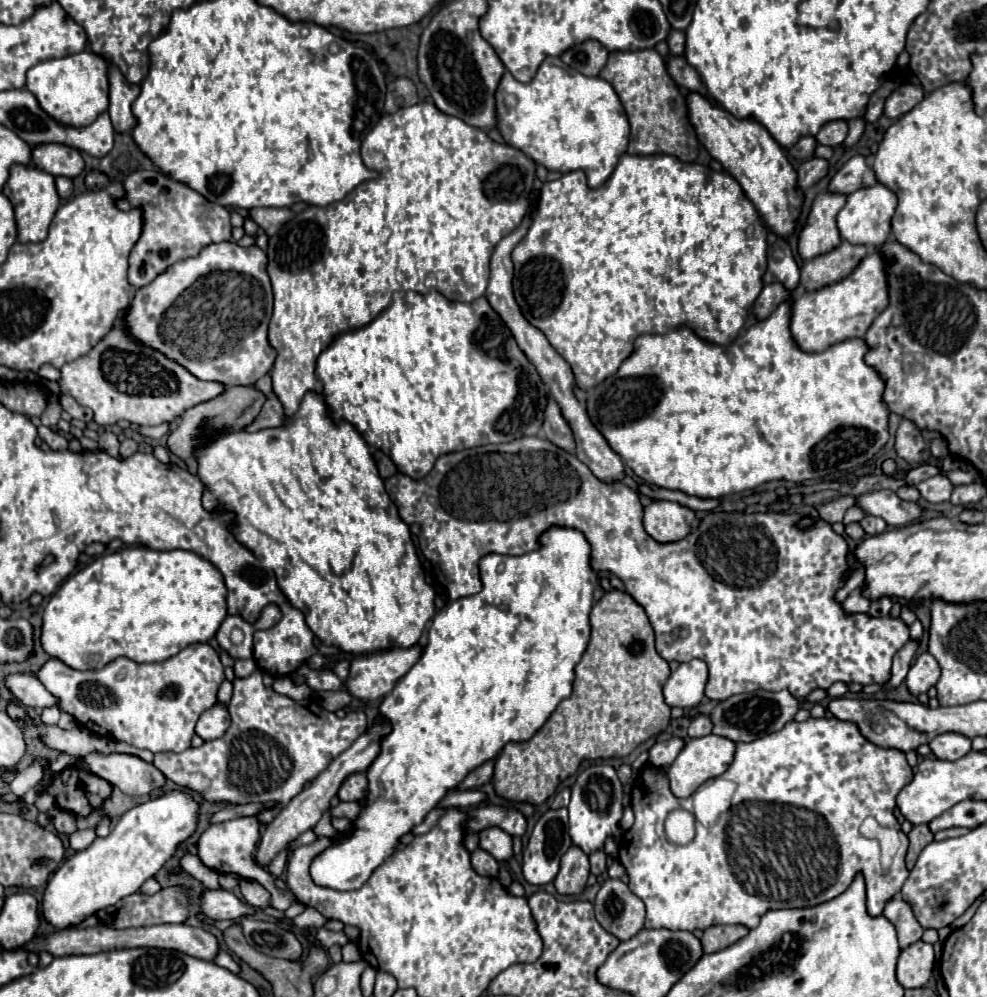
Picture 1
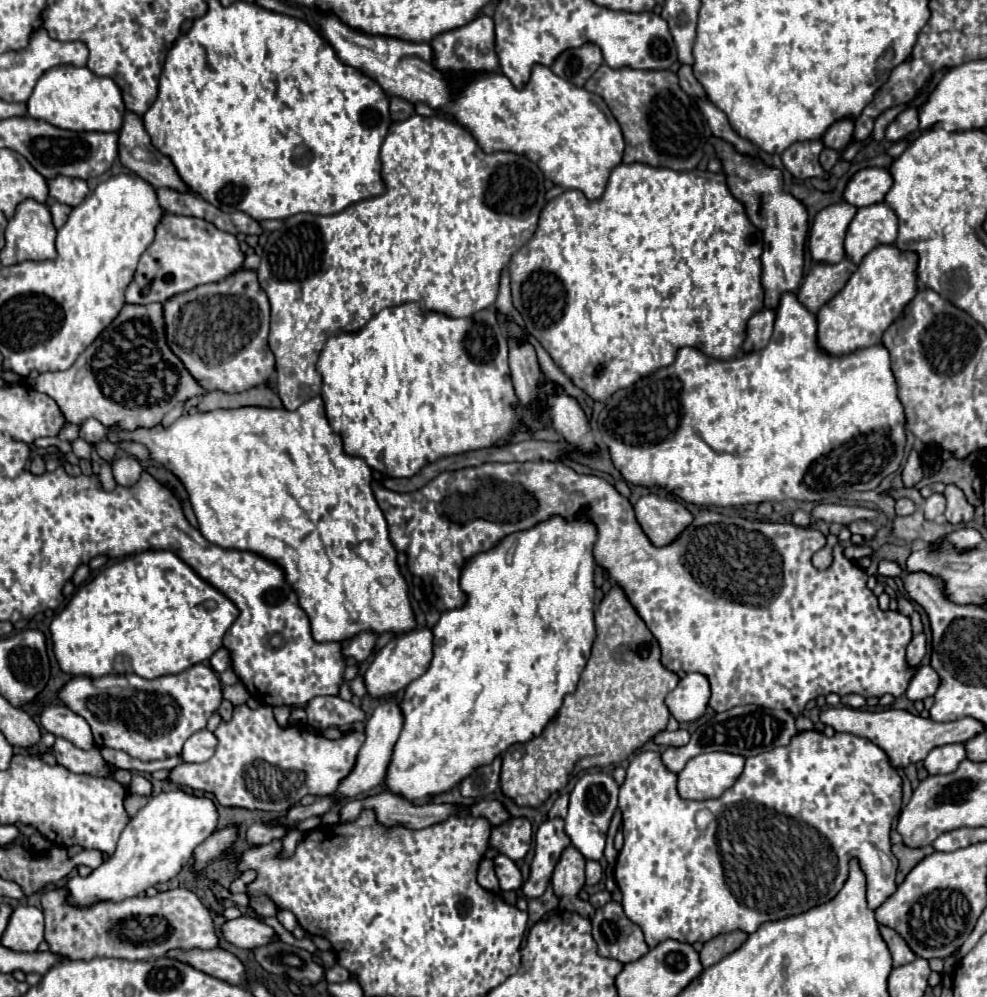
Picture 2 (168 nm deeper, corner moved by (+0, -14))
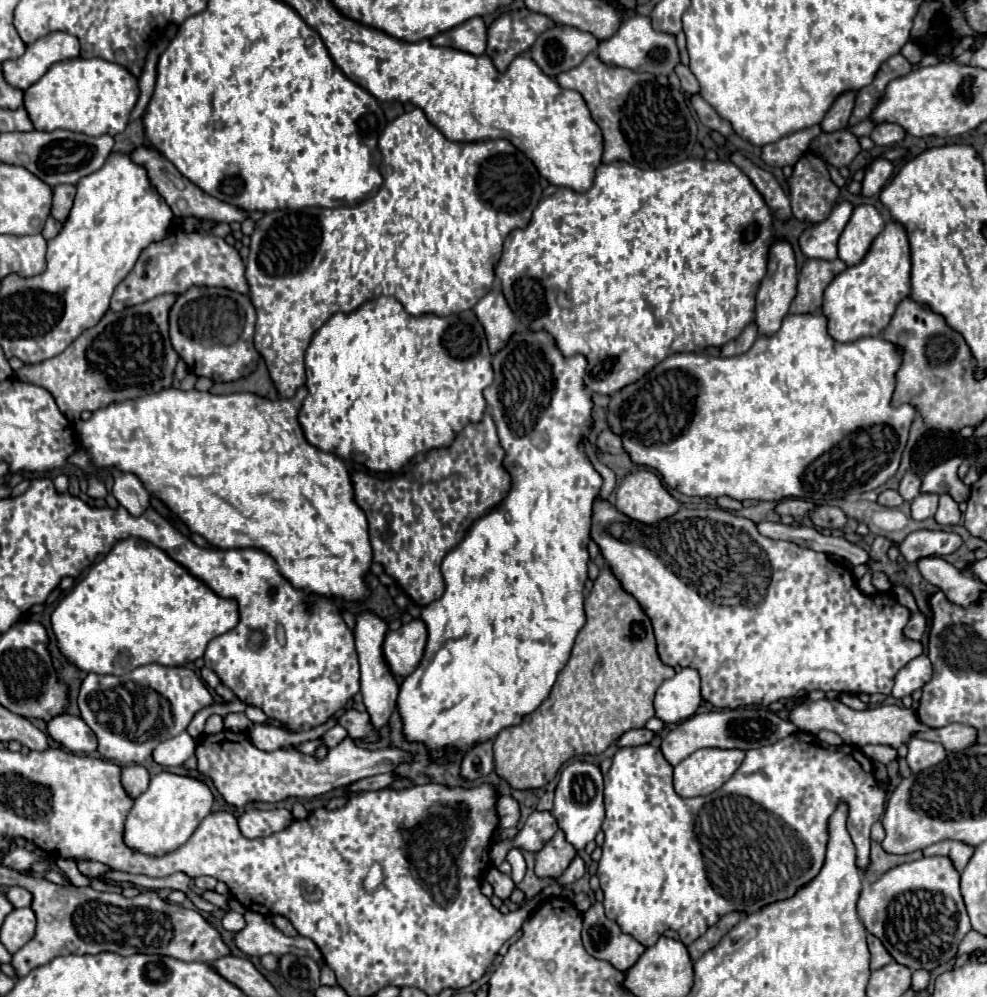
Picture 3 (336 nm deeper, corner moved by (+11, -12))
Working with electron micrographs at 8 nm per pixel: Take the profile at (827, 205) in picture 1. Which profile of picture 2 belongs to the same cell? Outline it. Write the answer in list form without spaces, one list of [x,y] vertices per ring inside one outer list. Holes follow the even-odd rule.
[[[839,202],[823,208],[811,226],[809,232],[809,252],[817,262],[841,262],[845,258],[843,240],[851,218],[857,214],[857,206]]]

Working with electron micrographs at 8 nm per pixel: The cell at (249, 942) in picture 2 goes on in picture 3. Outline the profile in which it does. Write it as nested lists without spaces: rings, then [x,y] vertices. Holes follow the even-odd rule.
[[[248,910],[244,914],[246,926],[234,934],[234,944],[248,956],[264,956],[264,954],[274,954],[274,956],[284,956],[288,952],[296,956],[310,956],[314,960],[320,960],[322,954],[316,948],[316,944],[310,938],[304,936],[284,936],[280,930],[264,922],[264,916],[258,912]]]

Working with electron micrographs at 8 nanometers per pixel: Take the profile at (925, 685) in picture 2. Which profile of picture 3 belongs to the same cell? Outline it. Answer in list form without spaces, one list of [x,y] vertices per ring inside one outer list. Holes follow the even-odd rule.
[[[922,654],[916,660],[908,662],[898,674],[896,674],[896,684],[892,690],[894,698],[904,698],[912,694],[914,690],[920,690],[928,680],[932,678],[932,664],[930,660]]]

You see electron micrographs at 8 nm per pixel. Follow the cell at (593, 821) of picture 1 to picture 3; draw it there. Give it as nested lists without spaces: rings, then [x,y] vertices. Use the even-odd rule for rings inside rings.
[[[574,762],[562,770],[560,782],[556,786],[552,816],[556,818],[560,830],[566,834],[566,840],[576,850],[584,850],[586,844],[596,838],[604,820],[604,784],[598,766],[590,762]]]

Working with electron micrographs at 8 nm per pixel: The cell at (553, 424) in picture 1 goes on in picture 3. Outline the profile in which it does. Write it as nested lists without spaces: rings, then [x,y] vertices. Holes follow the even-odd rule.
[[[492,290],[488,292],[476,306],[474,312],[478,316],[478,320],[484,326],[486,338],[488,338],[488,346],[492,354],[498,354],[508,340],[512,338],[512,334],[516,332],[516,320],[512,310],[508,308],[504,296],[500,290]]]

